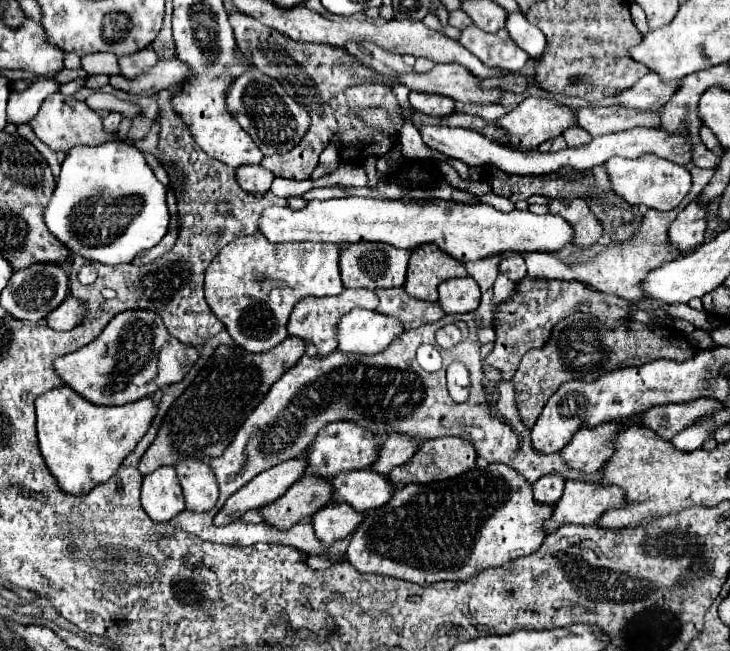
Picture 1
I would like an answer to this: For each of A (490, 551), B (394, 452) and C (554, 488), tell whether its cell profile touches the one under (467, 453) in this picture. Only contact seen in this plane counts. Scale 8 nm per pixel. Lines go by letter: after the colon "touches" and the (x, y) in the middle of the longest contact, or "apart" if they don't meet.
A: touches (438, 480)
B: touches (405, 462)
C: apart

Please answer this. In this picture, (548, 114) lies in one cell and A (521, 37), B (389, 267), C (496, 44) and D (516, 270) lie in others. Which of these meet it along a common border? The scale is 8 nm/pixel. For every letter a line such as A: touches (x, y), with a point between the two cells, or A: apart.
A: apart
B: apart
C: apart
D: apart

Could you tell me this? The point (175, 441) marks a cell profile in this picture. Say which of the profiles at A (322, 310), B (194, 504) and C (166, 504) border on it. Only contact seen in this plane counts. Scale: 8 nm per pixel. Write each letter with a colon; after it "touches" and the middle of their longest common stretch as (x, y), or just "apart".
A: touches (300, 339)
B: touches (188, 458)
C: touches (157, 468)

